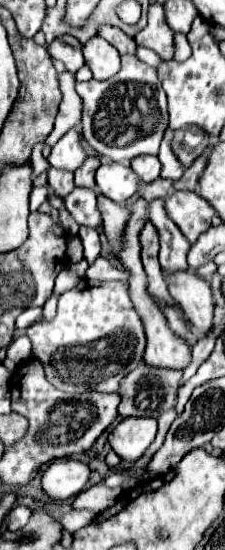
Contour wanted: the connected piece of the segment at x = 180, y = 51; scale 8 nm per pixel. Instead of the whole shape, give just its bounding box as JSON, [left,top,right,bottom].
[175,33,191,61]

